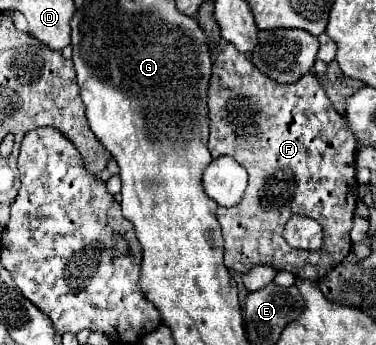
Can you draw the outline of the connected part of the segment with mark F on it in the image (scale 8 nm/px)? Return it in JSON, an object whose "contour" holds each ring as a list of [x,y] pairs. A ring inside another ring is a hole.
{"contour":[[[226,47],[214,63],[208,89],[208,109],[210,109],[208,149],[212,157],[230,155],[248,171],[248,187],[242,201],[230,209],[218,207],[216,211],[224,235],[224,265],[238,273],[246,273],[256,265],[268,265],[276,271],[290,271],[296,279],[308,279],[312,283],[318,283],[320,273],[316,263],[322,261],[322,257],[330,259],[332,265],[340,263],[352,249],[350,229],[358,199],[356,137],[354,133],[348,133],[344,117],[338,111],[334,111],[330,99],[326,97],[314,73],[304,75],[296,83],[276,83],[264,73],[260,73],[248,61],[248,57],[238,53],[234,47]],[[292,215],[306,215],[322,225],[324,231],[322,251],[312,253],[294,249],[284,241],[282,229]]]}

